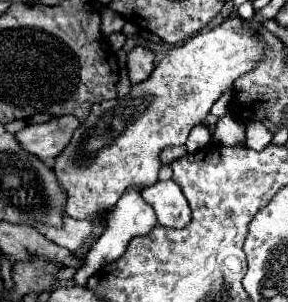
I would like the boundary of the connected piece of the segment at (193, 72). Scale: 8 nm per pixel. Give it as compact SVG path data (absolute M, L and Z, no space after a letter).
M225 19L217 27L197 33L181 47L177 45L169 49L163 61L153 69L149 79L131 85L127 97L93 105L91 115L85 123L81 123L81 127L73 135L73 141L55 159L53 167L61 181L61 187L69 193L65 211L69 217L95 221L99 213L113 209L113 205L119 201L121 193L125 193L129 185L139 185L139 189L145 189L157 181L157 173L161 167L159 153L169 145L185 145L189 131L207 117L209 109L221 97L221 93L225 93L225 89L229 89L229 85L239 75L253 69L257 59L263 55L263 43L259 39L259 29L263 25L259 25L255 33L249 35L241 31L241 23L243 19Z

